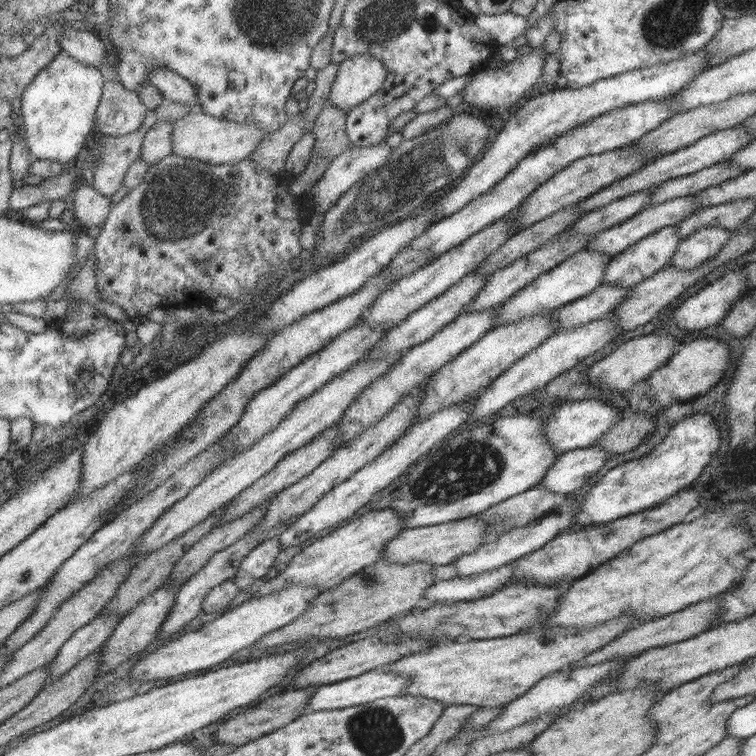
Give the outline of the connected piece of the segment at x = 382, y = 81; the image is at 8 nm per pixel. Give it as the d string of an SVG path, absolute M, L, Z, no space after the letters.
M371 54L354 55L341 64L329 102L354 111L383 89L390 81L389 74L382 59Z

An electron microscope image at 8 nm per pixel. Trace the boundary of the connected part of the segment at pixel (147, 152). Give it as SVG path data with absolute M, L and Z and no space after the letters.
M157 116L157 124L147 134L143 146L143 160L150 167L160 164L167 156L174 152L174 131L175 122L170 122L165 116Z

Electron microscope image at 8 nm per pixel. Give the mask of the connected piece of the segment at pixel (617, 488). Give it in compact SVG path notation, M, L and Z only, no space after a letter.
M694 412L677 424L669 427L662 443L650 453L640 458L630 458L607 471L586 493L582 510L593 523L607 523L614 519L651 509L659 502L670 498L671 494L692 484L720 448L720 424L710 414Z

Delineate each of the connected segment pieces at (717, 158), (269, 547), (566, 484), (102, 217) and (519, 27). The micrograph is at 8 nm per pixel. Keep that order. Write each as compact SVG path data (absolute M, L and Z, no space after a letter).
M739 125L705 136L697 140L693 145L691 144L686 148L662 155L652 162L646 163L646 166L640 168L638 172L634 172L630 176L622 178L622 180L615 181L614 184L610 184L610 186L600 190L600 192L590 195L587 200L580 202L580 209L584 213L590 213L592 210L602 208L614 201L618 201L620 198L624 198L624 196L642 193L642 191L648 191L648 189L654 189L654 187L662 185L672 178L699 172L713 166L713 164L726 161L727 158L730 158L732 154L743 146L746 146L752 139L754 139L753 136Z
M268 539L261 545L258 545L242 563L239 573L234 578L235 583L240 586L242 592L248 590L252 584L256 584L258 580L262 580L264 576L268 576L274 568L278 556L284 552L281 541L276 539Z
M600 445L563 452L547 471L540 485L561 497L578 490L600 472L611 458Z
M83 182L75 191L75 215L81 224L90 228L92 232L99 232L112 216L115 206L112 200L102 192Z
M511 10L504 14L478 14L476 23L499 45L512 44L518 36L526 35L531 26L525 16L514 14Z

